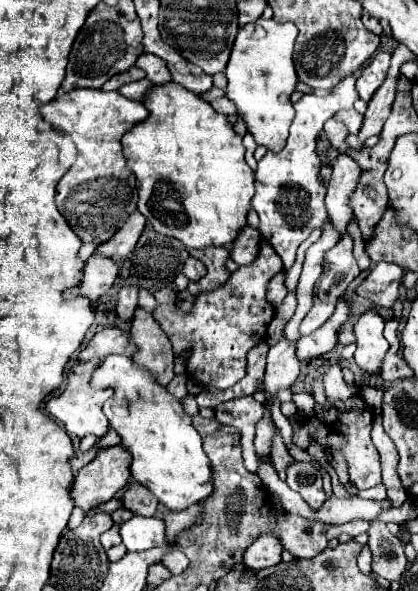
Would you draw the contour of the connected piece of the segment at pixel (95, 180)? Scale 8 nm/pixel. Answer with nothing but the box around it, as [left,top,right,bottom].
[41,88,149,244]

